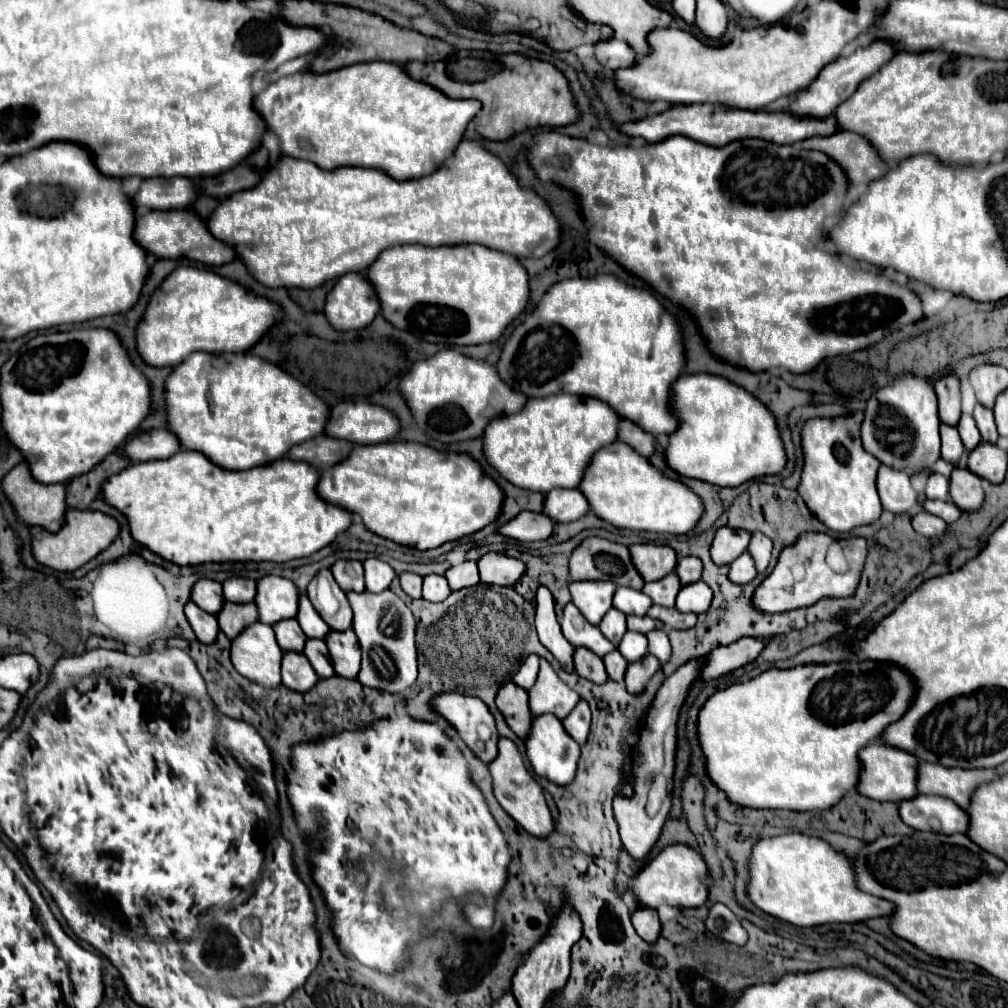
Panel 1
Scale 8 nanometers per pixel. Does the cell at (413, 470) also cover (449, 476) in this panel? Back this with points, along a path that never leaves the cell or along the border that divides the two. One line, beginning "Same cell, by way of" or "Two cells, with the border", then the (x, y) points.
Same cell, by way of (431, 472)

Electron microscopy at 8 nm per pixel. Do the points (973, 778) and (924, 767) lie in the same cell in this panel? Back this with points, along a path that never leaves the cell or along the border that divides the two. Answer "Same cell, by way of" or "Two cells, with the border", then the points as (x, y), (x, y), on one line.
Same cell, by way of (953, 775), (940, 772)

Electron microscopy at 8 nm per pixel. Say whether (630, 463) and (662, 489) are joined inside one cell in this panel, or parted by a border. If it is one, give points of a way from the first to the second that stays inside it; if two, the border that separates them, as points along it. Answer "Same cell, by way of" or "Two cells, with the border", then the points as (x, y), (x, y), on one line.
Same cell, by way of (643, 472)

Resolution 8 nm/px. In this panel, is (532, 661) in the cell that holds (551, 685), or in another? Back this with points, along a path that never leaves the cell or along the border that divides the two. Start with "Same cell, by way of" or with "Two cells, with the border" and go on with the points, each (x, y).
Two cells, with the border (528, 691), (535, 685), (535, 680), (538, 676), (540, 668), (540, 659)

